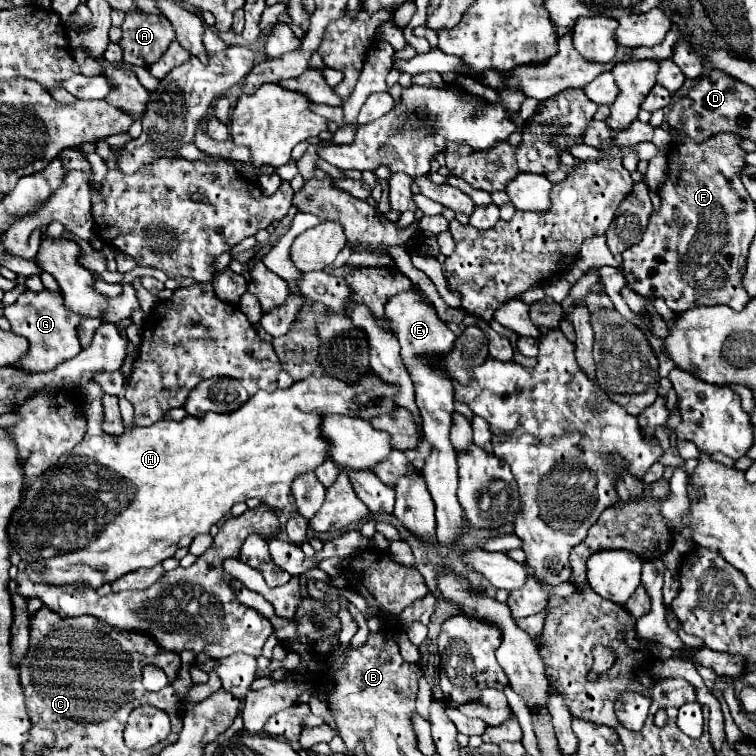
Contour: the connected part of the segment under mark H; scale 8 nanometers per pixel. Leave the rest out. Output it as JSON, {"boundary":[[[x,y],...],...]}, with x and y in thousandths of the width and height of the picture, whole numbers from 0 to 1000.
{"boundary":[[[493,491],[478,496],[478,501],[467,507],[456,507],[440,496],[409,496],[406,501],[388,507],[382,515],[366,515],[361,520],[340,517],[308,546],[271,546],[266,554],[247,549],[242,557],[208,557],[197,565],[179,565],[173,573],[152,578],[134,567],[136,512],[118,504],[108,516],[110,546],[115,554],[112,581],[91,602],[83,602],[73,618],[38,636],[33,657],[17,679],[12,713],[30,737],[25,750],[36,750],[41,742],[54,742],[65,753],[54,761],[57,771],[94,771],[99,776],[115,771],[123,779],[131,779],[139,769],[147,771],[171,755],[187,750],[197,753],[205,745],[229,737],[234,726],[250,724],[258,708],[276,705],[279,694],[290,692],[311,665],[337,657],[353,671],[372,676],[385,655],[388,634],[417,623],[435,607],[435,583],[425,575],[425,554],[430,549],[448,546],[488,557],[499,549],[520,549],[520,541],[525,541],[525,512],[499,501]]]}

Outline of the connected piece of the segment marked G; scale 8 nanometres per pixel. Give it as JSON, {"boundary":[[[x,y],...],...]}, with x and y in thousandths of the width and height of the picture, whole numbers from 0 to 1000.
{"boundary":[[[33,385],[25,390],[25,396],[17,403],[9,403],[4,417],[12,422],[15,435],[22,443],[33,443],[38,448],[38,464],[33,472],[20,483],[30,491],[52,493],[52,491],[67,491],[86,475],[99,472],[107,464],[104,448],[102,448],[102,430],[107,425],[104,417],[97,417],[86,403],[78,388],[73,385]]]}

